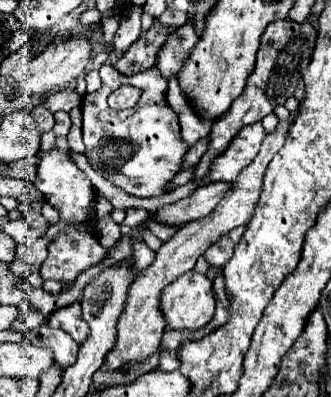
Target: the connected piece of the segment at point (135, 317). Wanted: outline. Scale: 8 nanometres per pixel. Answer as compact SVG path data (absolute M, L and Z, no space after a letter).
M296 112L290 114L290 118L286 122L280 122L276 132L268 134L260 146L260 152L258 156L252 160L252 164L248 164L236 178L236 182L232 184L230 192L222 198L222 202L204 218L200 220L194 220L182 228L178 228L178 232L162 244L162 248L156 252L156 260L146 268L142 270L136 280L130 284L128 288L128 296L126 296L126 304L124 304L124 310L118 318L118 324L116 324L116 344L112 346L112 350L106 354L106 360L104 360L104 370L120 370L120 368L126 368L130 366L132 362L144 362L148 360L160 346L160 338L164 334L164 328L166 328L166 322L162 320L162 314L160 314L160 292L172 284L174 280L178 280L184 272L192 270L196 260L206 252L206 248L210 248L210 244L214 244L218 238L222 238L226 232L230 232L232 228L236 226L242 226L242 224L248 224L248 220L252 218L254 214L254 208L258 204L258 198L260 198L260 192L262 192L262 176L264 176L264 170L268 166L268 162L274 158L274 154L282 148L284 144L284 136L286 136L286 128L290 124L290 120L294 120Z

